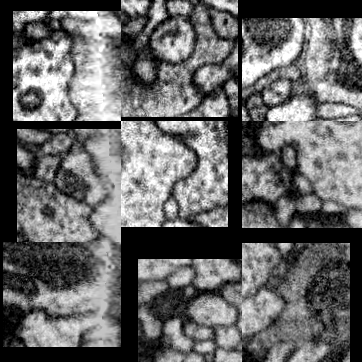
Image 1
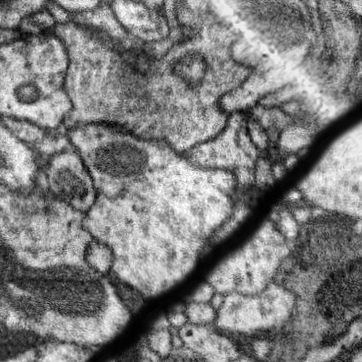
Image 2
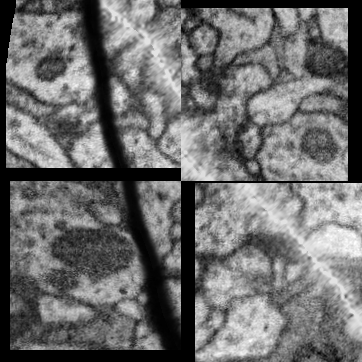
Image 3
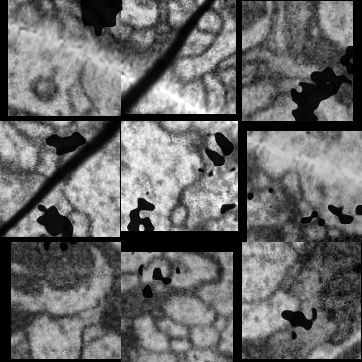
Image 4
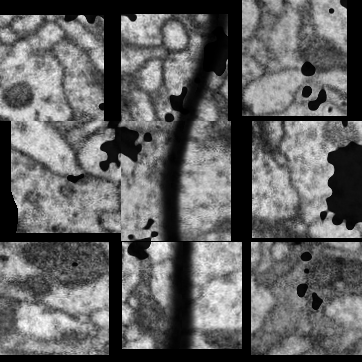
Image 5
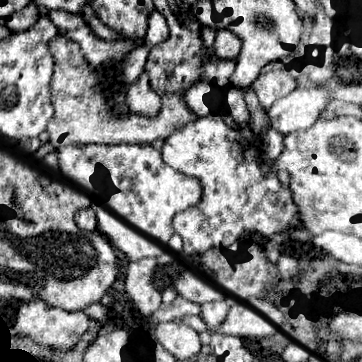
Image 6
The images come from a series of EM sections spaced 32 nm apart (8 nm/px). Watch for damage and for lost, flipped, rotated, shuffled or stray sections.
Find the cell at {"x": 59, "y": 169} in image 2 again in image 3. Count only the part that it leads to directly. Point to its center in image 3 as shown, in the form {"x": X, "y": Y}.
{"x": 91, "y": 154}

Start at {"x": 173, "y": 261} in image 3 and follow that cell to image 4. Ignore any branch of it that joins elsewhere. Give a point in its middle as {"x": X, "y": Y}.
{"x": 189, "y": 268}

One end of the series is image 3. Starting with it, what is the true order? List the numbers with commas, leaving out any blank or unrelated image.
3, 5, 6, 1, 4, 2

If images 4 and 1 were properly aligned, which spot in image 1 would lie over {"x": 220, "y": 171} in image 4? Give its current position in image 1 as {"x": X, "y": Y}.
{"x": 212, "y": 164}

